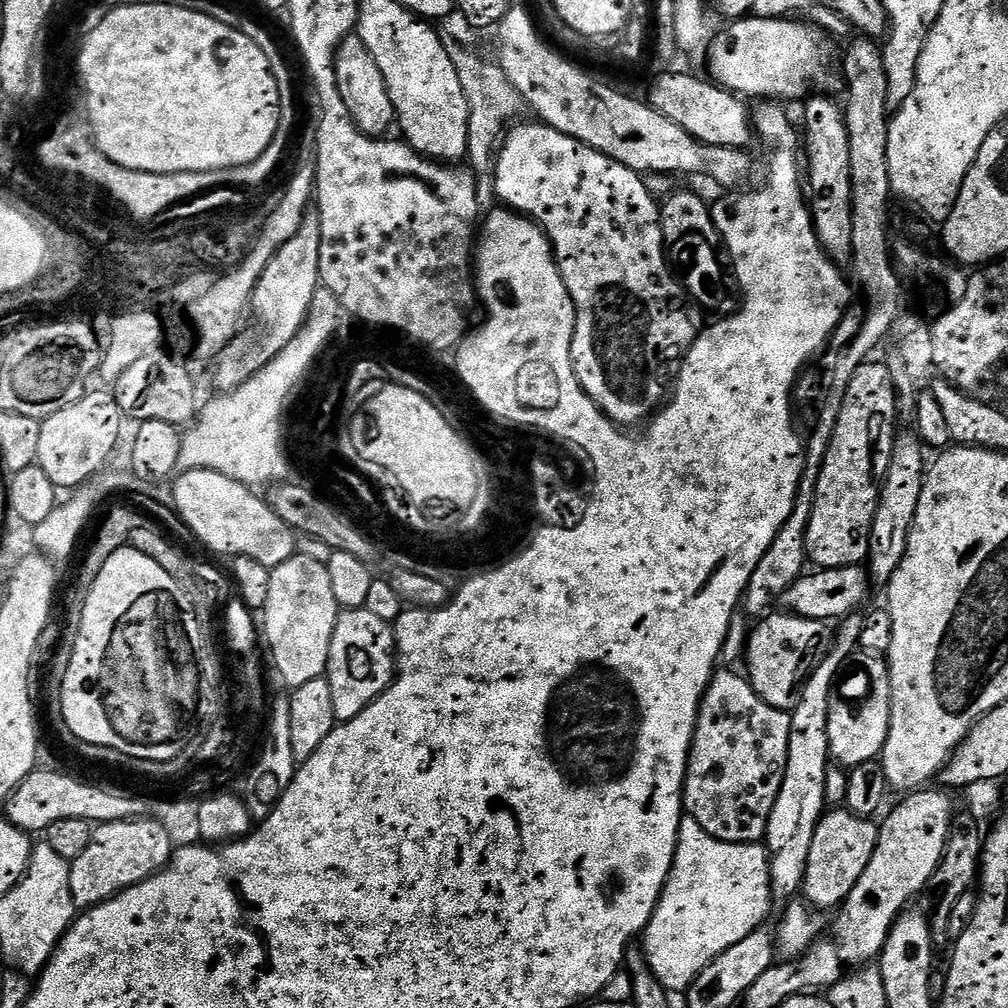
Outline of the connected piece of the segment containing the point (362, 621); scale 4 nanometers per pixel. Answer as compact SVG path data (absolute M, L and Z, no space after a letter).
M345 608L336 617L330 642L326 679L334 693L334 714L337 721L353 720L394 682L398 671L396 634L389 621L370 614L368 608Z

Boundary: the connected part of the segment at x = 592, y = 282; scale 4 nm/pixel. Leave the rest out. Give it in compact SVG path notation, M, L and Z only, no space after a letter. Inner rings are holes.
M531 122L532 124L520 123L513 123L507 129L502 140L502 147L494 156L496 161L494 171L495 199L497 196L503 207L535 220L536 225L544 231L545 236L552 243L552 255L555 256L558 270L566 282L571 307L575 309L574 331L572 333L572 365L582 390L617 426L636 424L639 420L641 422L647 421L665 403L670 381L679 376L680 365L688 357L688 352L692 349L692 343L695 342L698 335L698 328L692 325L692 320L688 317L687 310L684 309L686 296L682 291L681 281L674 275L664 251L664 235L660 225L661 205L658 203L657 197L652 195L652 191L648 188L645 177L641 173L622 166L622 162L614 162L614 158L606 158L606 154L602 154L598 150L594 150L558 130L548 127L547 124L539 122Z

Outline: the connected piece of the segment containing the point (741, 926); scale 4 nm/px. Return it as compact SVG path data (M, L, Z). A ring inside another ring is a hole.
M685 815L680 822L680 840L676 844L676 857L664 893L660 895L658 906L642 936L642 951L648 957L648 964L658 982L662 982L669 993L687 993L688 987L700 977L706 966L710 966L714 958L730 950L730 946L742 942L742 938L765 923L764 919L772 907L772 874L768 865L767 847L763 843L722 842L706 834L706 830L702 830L702 826L698 826L692 816Z

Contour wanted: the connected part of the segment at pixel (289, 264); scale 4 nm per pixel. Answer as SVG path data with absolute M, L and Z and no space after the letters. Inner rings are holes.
M312 210L305 216L298 234L290 238L270 258L270 266L262 274L252 295L251 307L255 314L280 316L284 324L296 324L300 316L308 316L308 308L320 283L320 251L322 250L322 226L320 213Z

